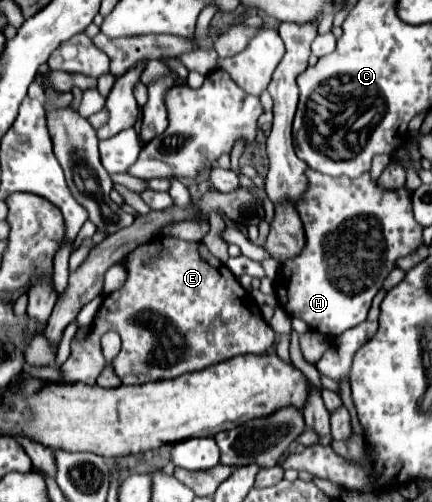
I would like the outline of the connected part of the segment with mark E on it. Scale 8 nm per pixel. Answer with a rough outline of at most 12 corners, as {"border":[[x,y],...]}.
{"border":[[157,237],[71,341],[61,381],[265,353],[275,333],[203,243]]}

